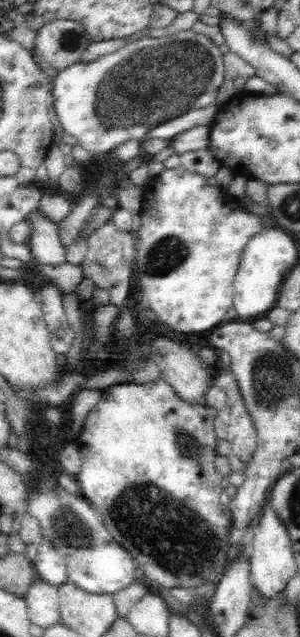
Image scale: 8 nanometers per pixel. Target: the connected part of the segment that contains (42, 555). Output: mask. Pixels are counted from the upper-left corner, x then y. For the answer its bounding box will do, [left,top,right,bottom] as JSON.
[33,537,67,586]

